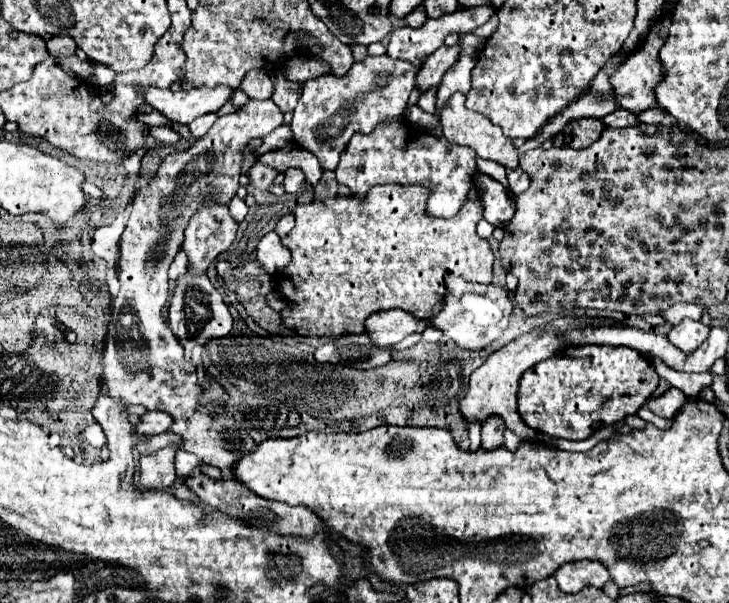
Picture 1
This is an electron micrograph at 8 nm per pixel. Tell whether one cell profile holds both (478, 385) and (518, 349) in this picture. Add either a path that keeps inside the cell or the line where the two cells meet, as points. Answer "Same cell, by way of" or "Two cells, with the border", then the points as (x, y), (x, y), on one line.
Same cell, by way of (513, 354)

